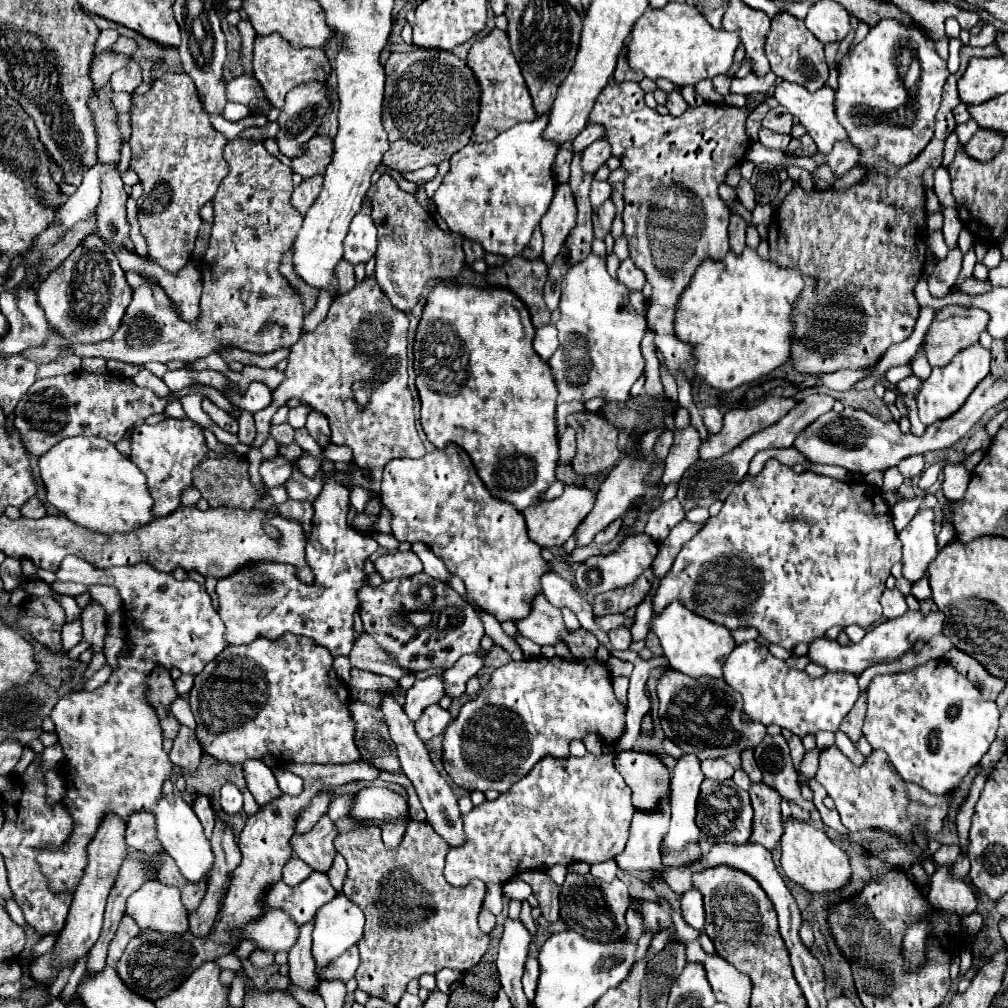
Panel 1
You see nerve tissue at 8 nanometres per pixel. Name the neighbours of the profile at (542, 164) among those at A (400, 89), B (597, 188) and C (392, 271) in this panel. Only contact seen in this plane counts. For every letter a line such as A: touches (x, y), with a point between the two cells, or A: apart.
A: touches (459, 150)
B: apart
C: touches (457, 233)

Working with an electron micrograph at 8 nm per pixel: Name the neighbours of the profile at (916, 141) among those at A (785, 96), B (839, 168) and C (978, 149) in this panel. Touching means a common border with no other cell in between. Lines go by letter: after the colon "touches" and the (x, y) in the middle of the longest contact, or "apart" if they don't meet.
A: touches (837, 117)
B: touches (858, 148)
C: apart

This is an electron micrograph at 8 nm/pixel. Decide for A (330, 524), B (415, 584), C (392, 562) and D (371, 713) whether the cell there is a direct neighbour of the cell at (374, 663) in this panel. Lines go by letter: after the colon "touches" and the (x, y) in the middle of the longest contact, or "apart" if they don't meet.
A: touches (352, 646)
B: touches (388, 651)
C: apart
D: apart

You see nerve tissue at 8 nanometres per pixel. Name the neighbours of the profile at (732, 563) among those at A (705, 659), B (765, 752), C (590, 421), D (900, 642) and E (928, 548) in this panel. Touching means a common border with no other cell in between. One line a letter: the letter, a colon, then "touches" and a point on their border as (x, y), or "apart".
A: touches (694, 613)
B: apart
C: apart
D: touches (875, 623)
E: touches (901, 547)

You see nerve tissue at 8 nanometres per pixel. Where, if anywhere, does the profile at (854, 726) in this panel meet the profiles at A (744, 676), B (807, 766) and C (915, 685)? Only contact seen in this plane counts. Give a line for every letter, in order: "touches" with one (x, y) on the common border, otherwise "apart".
A: touches (849, 711)
B: apart
C: touches (864, 713)

